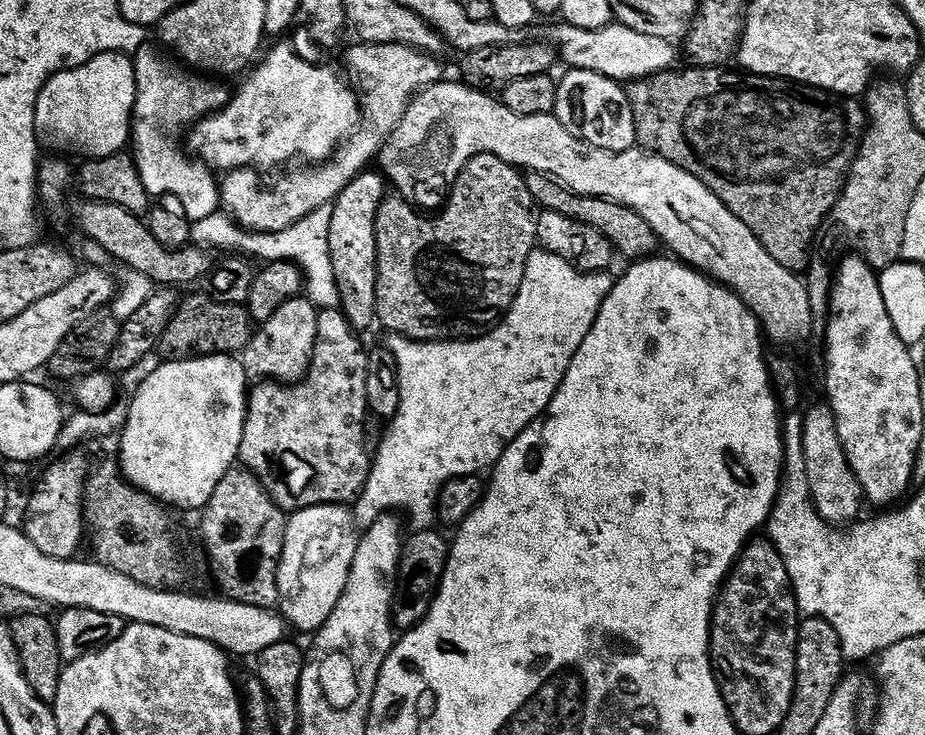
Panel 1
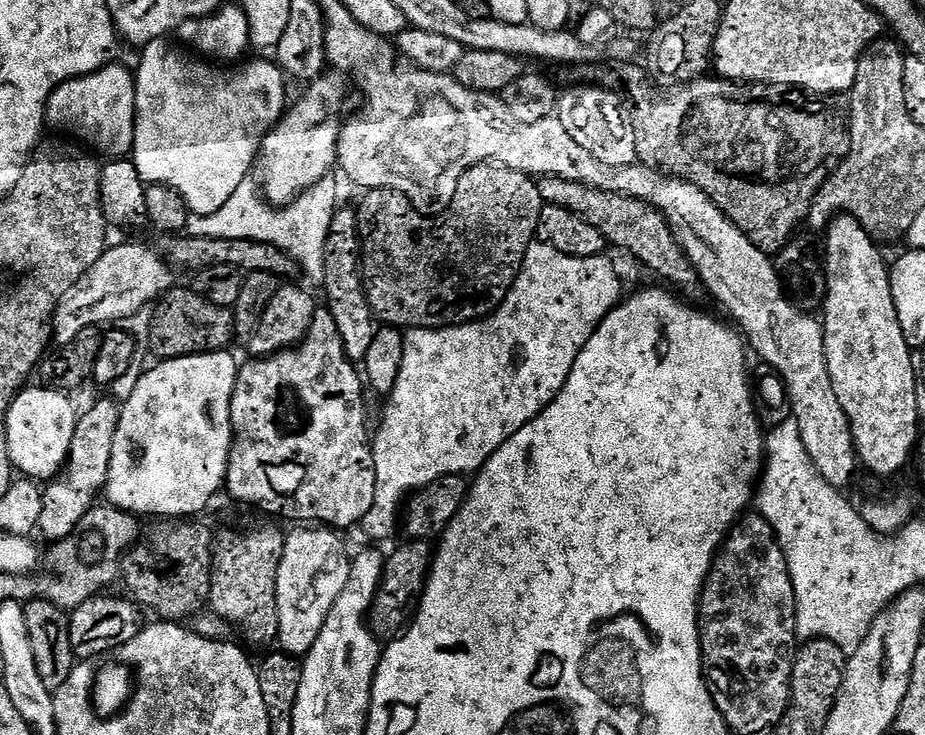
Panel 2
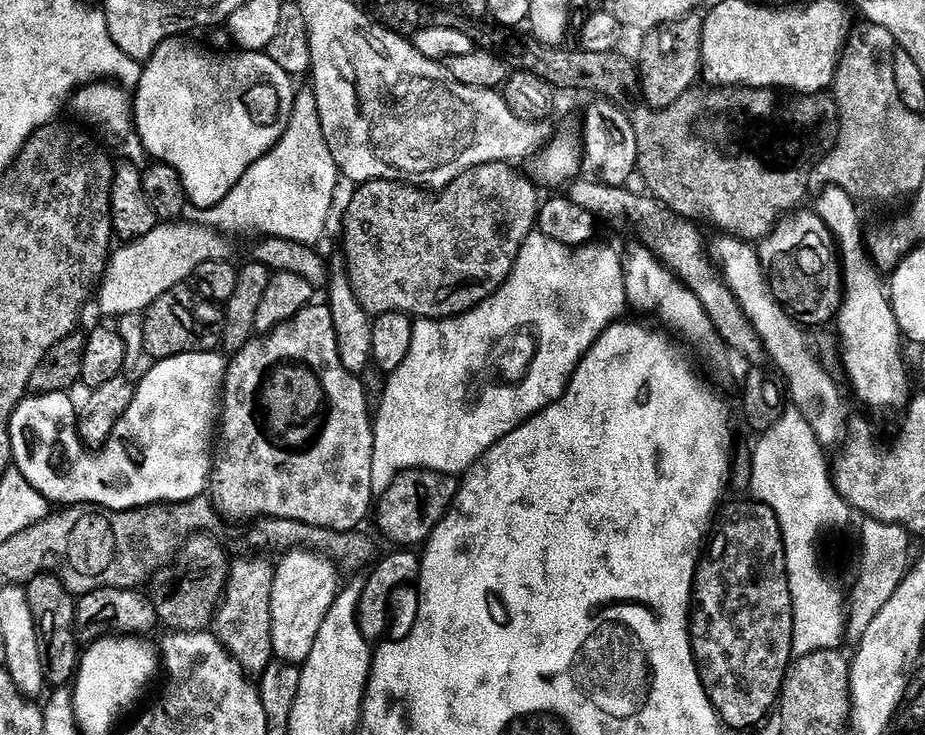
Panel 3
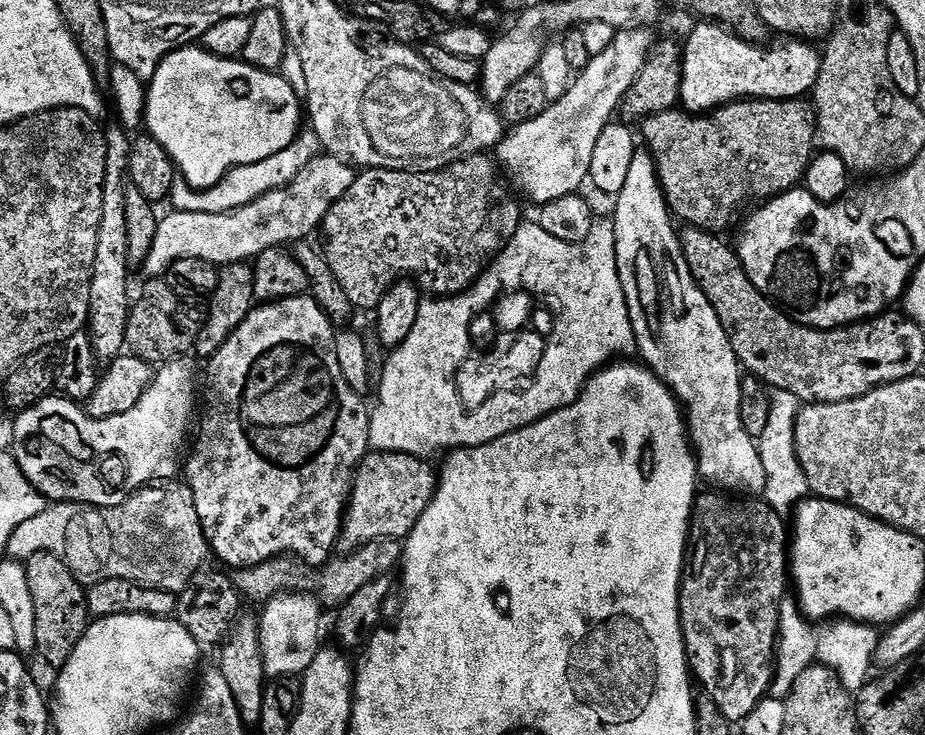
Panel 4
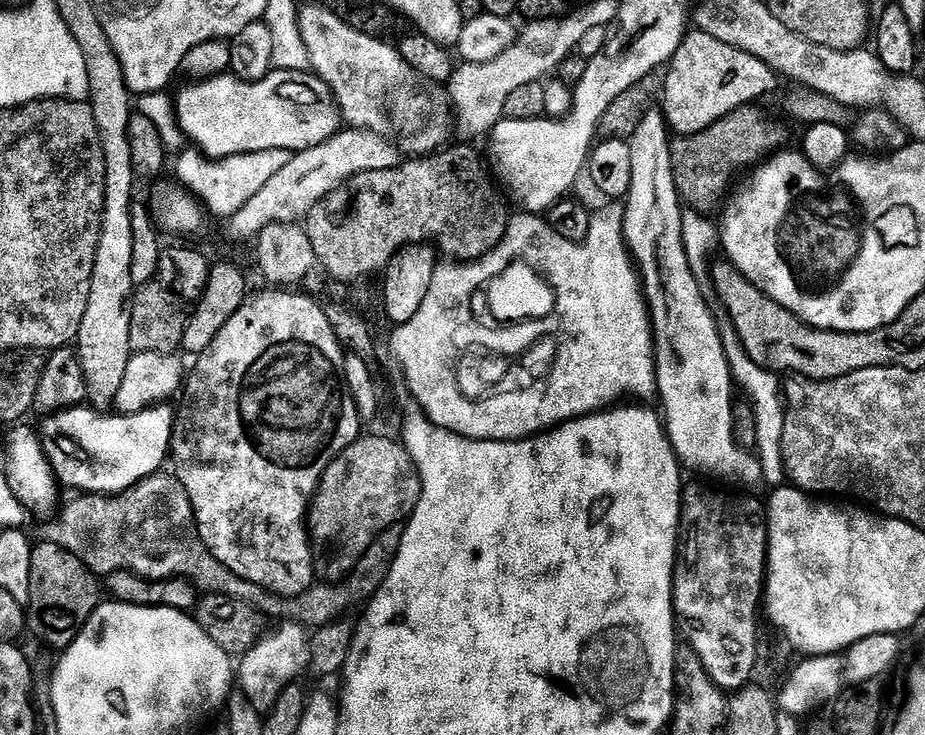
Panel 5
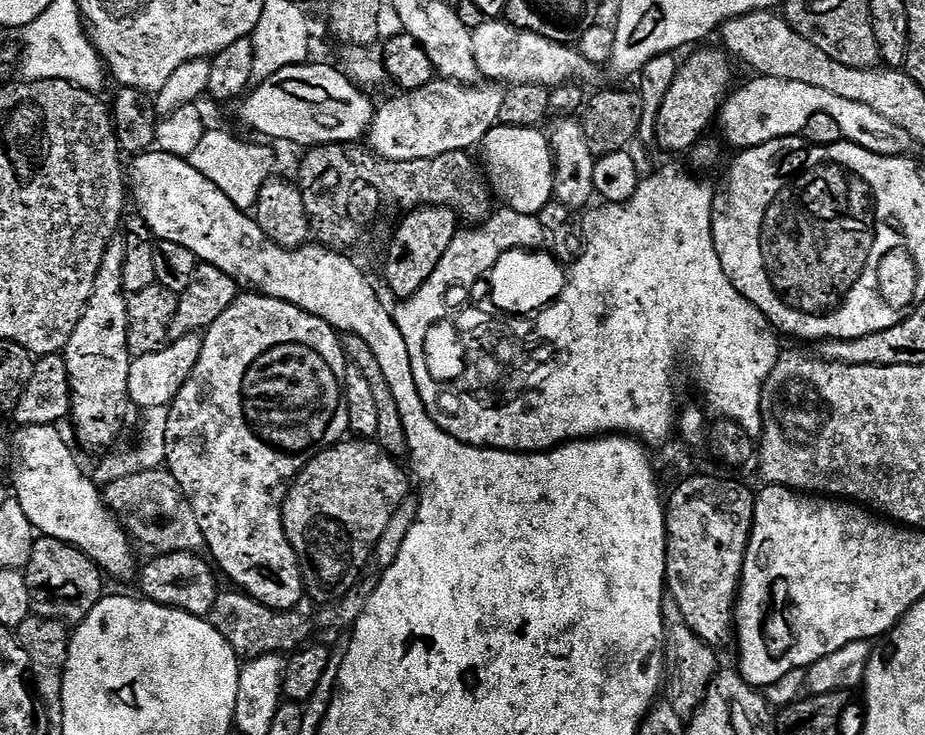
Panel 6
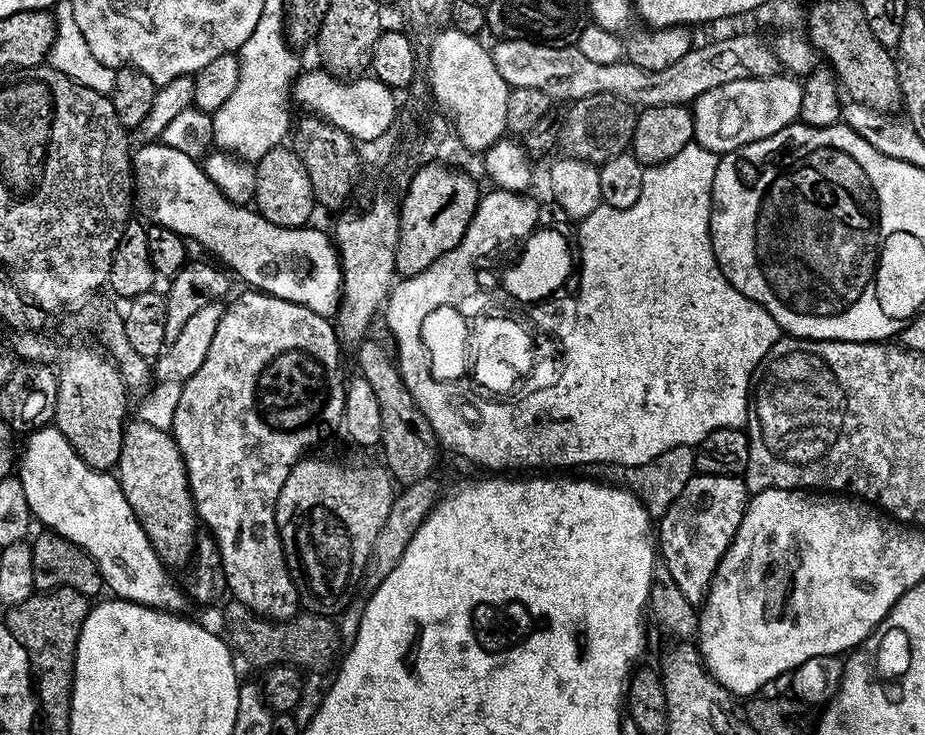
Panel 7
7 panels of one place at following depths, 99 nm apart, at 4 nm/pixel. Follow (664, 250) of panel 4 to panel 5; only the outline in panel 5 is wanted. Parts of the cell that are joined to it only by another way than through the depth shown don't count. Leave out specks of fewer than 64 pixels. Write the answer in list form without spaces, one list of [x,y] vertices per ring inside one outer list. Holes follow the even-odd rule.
[[[653,106],[648,109],[646,118],[642,118],[642,126],[634,130],[631,140],[628,141],[630,146],[630,182],[628,183],[628,195],[623,201],[624,209],[624,242],[628,246],[628,251],[638,269],[639,279],[642,281],[642,295],[646,301],[648,315],[650,317],[650,331],[652,333],[652,359],[656,362],[656,396],[660,404],[664,407],[662,419],[664,427],[668,433],[668,440],[672,444],[673,450],[676,451],[676,458],[680,461],[685,469],[692,472],[701,472],[704,476],[717,476],[720,480],[729,480],[732,484],[741,484],[741,489],[756,490],[763,480],[766,480],[764,465],[760,463],[759,455],[753,454],[747,448],[740,448],[736,445],[734,438],[734,426],[732,425],[732,406],[734,403],[734,381],[732,371],[728,366],[728,359],[724,353],[724,341],[722,339],[721,329],[718,330],[716,320],[712,317],[712,312],[708,309],[708,304],[704,301],[704,296],[700,293],[700,286],[696,282],[697,273],[694,271],[692,264],[688,261],[688,255],[684,249],[684,212],[682,211],[682,201],[680,195],[676,192],[676,183],[672,174],[672,143],[670,141],[670,129],[667,122],[664,121],[663,111],[659,107]]]

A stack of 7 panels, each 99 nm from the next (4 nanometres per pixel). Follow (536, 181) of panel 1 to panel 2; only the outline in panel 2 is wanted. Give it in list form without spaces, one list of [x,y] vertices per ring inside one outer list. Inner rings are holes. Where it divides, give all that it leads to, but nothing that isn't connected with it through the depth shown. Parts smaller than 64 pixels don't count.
[[[560,176],[543,177],[539,181],[539,186],[540,196],[545,204],[562,206],[562,210],[578,214],[586,222],[590,222],[594,230],[602,233],[611,247],[613,244],[614,247],[629,252],[634,259],[641,260],[654,275],[669,280],[664,282],[679,290],[685,297],[705,295],[706,289],[700,282],[696,267],[684,253],[684,247],[672,235],[668,220],[654,206],[617,192],[607,192],[601,188],[591,188],[585,184],[563,180]]]

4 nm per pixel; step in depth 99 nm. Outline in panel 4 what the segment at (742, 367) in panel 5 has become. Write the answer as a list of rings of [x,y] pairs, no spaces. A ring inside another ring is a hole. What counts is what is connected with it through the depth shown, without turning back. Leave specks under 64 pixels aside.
[[[773,391],[771,397],[770,418],[766,422],[766,430],[758,437],[762,466],[766,470],[766,486],[762,499],[773,510],[784,514],[787,513],[787,508],[794,507],[803,496],[809,495],[806,474],[798,462],[796,443],[794,442],[796,419],[800,413],[802,402],[789,392]]]

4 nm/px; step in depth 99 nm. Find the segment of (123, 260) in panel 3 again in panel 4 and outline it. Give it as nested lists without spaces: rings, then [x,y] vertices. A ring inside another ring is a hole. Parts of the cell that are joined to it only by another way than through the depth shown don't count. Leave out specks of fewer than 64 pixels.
[[[321,154],[309,162],[288,187],[264,193],[256,201],[228,213],[169,211],[169,216],[160,220],[154,246],[150,246],[148,257],[144,259],[143,271],[148,271],[149,277],[160,278],[182,258],[202,258],[217,266],[243,264],[255,261],[270,248],[307,241],[311,237],[308,235],[323,225],[329,210],[350,190],[357,175],[353,165],[337,156]]]

